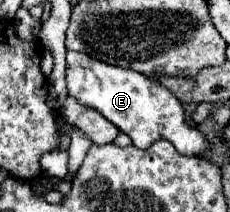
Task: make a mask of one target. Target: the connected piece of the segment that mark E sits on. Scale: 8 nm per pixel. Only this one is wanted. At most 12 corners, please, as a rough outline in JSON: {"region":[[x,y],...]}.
{"region":[[68,50],[69,96],[182,156],[212,150],[180,100],[140,72]]}

